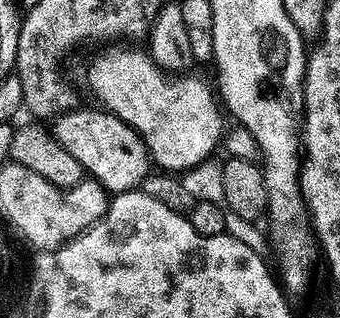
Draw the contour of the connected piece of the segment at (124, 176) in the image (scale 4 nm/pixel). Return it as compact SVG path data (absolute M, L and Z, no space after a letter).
M81 108L78 112L65 112L51 127L51 134L75 158L92 179L98 180L106 192L134 191L151 171L151 157L141 136L127 122L104 110Z

